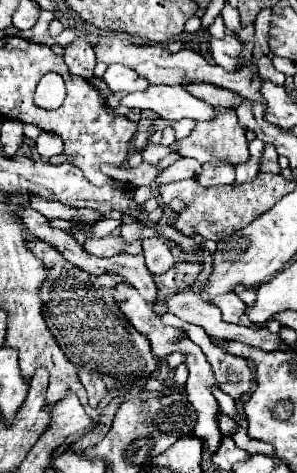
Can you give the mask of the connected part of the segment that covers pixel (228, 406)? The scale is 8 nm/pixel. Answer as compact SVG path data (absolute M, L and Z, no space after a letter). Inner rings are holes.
M212 388L212 394L216 396L216 402L220 404L220 410L222 410L222 414L228 414L228 416L232 416L234 420L242 422L242 416L238 414L238 410L236 410L236 404L234 404L234 400L232 400L228 394L224 394L220 388Z

